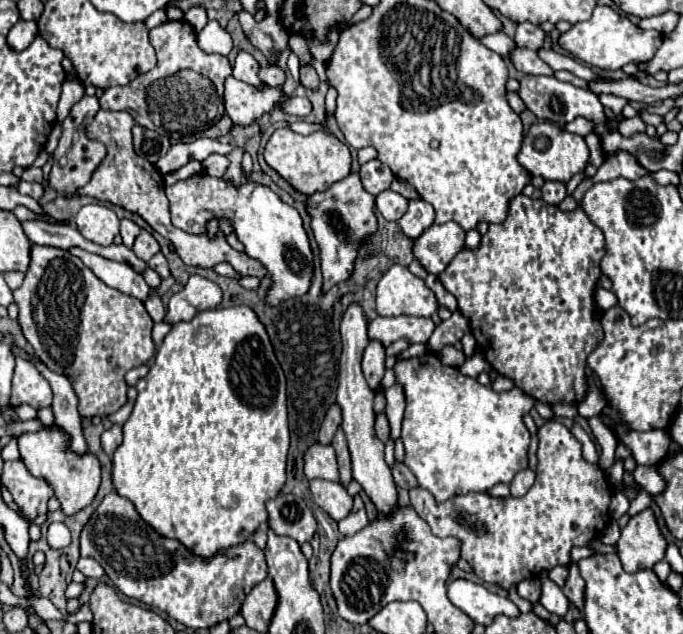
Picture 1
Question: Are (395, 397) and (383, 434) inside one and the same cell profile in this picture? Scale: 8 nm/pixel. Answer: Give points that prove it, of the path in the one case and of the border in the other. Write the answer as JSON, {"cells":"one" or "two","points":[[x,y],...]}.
{"cells":"two","points":[[385,412],[386,416],[388,417],[389,425],[391,428],[391,437]]}

